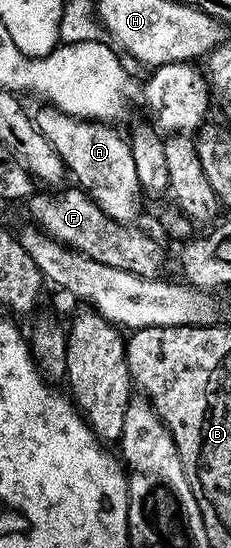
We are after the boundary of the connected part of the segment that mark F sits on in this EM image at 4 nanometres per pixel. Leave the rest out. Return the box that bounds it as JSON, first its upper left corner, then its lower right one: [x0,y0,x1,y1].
[32,186,167,278]

